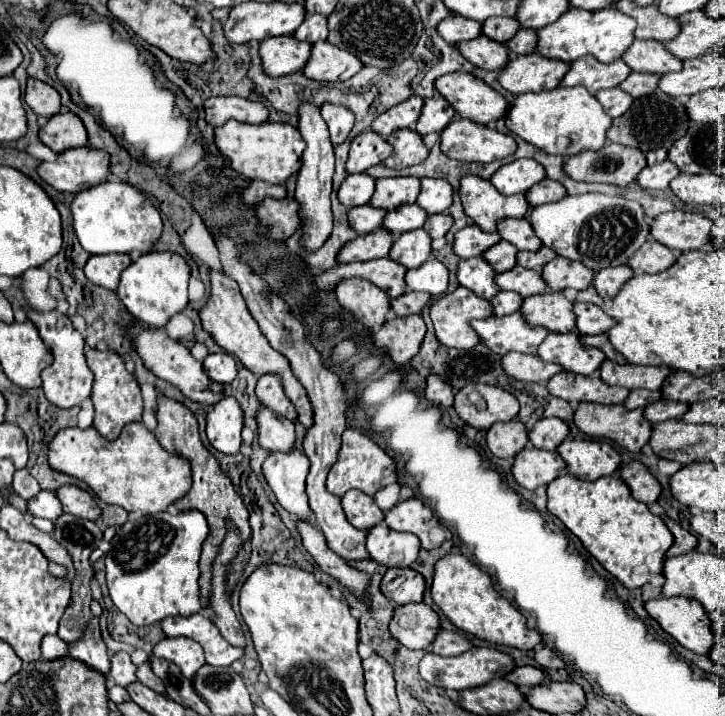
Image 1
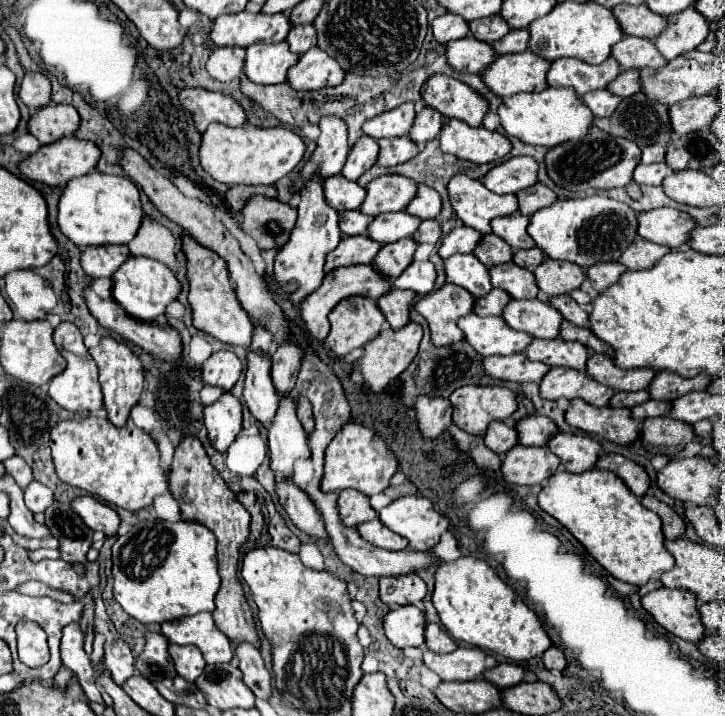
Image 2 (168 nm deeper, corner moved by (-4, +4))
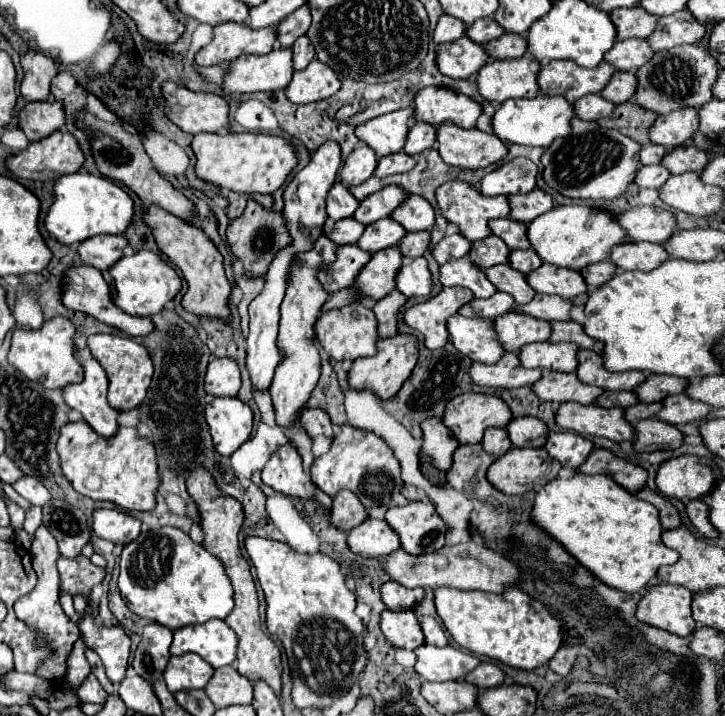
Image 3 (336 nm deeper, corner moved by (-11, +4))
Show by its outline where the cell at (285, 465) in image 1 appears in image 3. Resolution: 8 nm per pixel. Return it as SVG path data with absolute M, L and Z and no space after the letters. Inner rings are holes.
M325 231L315 239L313 247L309 251L303 251L295 255L295 261L291 265L291 275L287 279L287 289L285 289L285 299L281 303L281 327L279 327L279 347L283 347L285 359L275 371L275 379L271 385L271 397L273 397L273 407L275 407L275 417L279 427L293 427L297 413L305 407L307 399L311 397L311 391L317 385L319 373L321 373L321 359L317 345L313 343L315 331L315 319L321 313L323 303L327 301L329 293L323 289L321 281L317 279L319 271L331 265L337 255L337 243L331 243Z

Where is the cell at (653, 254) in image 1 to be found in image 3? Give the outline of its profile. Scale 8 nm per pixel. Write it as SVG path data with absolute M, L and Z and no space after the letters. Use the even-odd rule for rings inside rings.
M647 241L621 243L621 245L615 245L611 251L611 261L619 269L651 271L659 267L665 259L669 259L669 253L663 249L663 245L647 243Z

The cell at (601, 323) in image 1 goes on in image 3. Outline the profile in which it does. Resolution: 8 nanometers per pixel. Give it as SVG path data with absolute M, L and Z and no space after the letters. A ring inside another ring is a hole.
M535 295L535 299L527 305L519 305L515 307L515 311L523 311L531 317L537 319L547 319L547 321L569 321L569 311L571 311L571 301L567 299L559 299L559 295Z

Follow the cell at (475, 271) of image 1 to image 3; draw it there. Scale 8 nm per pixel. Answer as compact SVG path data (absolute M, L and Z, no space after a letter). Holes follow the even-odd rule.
M469 257L451 259L445 265L441 265L439 281L445 287L467 287L475 293L475 297L491 297L497 291L489 283L485 271L481 267L475 267L475 263Z

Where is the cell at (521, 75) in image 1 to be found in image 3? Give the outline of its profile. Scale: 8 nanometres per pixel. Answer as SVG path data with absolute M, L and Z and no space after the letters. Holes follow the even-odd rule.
M519 57L519 59L491 59L477 77L477 87L479 93L489 99L491 103L503 103L511 97L535 97L539 93L539 83L537 83L537 75L539 75L541 65L533 59L533 57Z

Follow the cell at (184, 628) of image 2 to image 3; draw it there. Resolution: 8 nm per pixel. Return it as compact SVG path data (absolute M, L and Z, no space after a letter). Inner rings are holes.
M209 619L203 625L187 625L175 629L171 655L197 653L217 669L235 661L235 647L235 631L223 619Z

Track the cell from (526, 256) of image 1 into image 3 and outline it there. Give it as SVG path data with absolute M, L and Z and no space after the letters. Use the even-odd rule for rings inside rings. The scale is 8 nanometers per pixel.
M525 249L525 251L511 251L509 263L511 263L511 267L515 267L527 275L533 269L537 269L543 261L539 259L539 255L533 249Z

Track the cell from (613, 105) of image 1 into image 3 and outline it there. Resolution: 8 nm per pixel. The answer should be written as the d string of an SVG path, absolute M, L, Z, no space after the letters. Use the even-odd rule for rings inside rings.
M585 95L575 101L575 111L583 121L597 121L601 117L609 117L615 111L615 103L603 99L601 95Z

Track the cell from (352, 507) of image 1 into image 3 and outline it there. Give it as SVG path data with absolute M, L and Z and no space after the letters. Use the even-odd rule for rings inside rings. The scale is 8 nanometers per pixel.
M339 491L333 499L333 507L331 507L331 523L337 529L343 531L351 531L355 529L355 525L361 525L367 519L367 509L363 507L363 503L357 499L357 495L353 491Z

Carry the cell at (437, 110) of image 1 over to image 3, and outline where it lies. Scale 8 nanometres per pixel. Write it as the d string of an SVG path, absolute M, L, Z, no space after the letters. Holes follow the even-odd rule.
M415 121L413 127L409 129L409 135L407 135L407 143L403 147L405 153L409 155L419 155L421 151L429 149L437 139L437 129L429 123L421 123L421 121Z

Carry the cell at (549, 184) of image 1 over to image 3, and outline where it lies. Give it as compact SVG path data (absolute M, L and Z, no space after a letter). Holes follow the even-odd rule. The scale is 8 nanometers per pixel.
M533 189L529 193L519 193L519 195L509 195L511 203L511 219L517 219L521 223L531 223L537 215L547 213L553 209L553 197L541 189Z

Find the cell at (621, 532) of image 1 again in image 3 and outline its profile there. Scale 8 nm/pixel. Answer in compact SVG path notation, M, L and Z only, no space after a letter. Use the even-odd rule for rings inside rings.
M575 473L571 479L557 477L557 479L549 481L537 493L531 517L551 537L555 537L559 543L563 543L567 547L567 551L579 563L583 563L603 583L607 583L619 591L627 591L627 593L643 591L647 587L649 579L657 575L661 565L673 565L679 559L679 555L673 549L669 549L661 543L659 511L655 511L655 507L651 503L637 499L625 487L615 483L611 477L585 475L585 473Z

